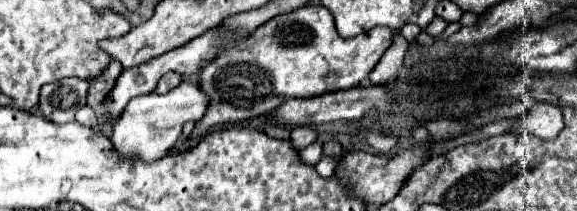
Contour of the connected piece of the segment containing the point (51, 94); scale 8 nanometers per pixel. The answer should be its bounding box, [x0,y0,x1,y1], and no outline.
[39,77,87,125]

